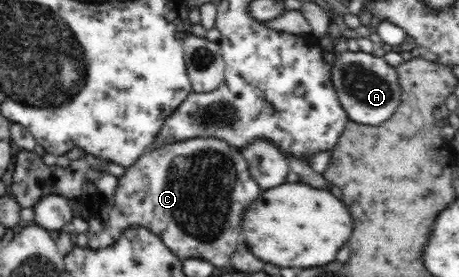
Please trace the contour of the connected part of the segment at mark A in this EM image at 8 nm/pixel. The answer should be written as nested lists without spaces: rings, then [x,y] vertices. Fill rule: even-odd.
[[[344,48],[337,50],[334,62],[331,63],[331,80],[335,85],[341,107],[347,111],[349,119],[358,124],[383,125],[394,116],[401,104],[401,87],[396,67],[391,67],[383,57],[360,50],[357,52]]]

